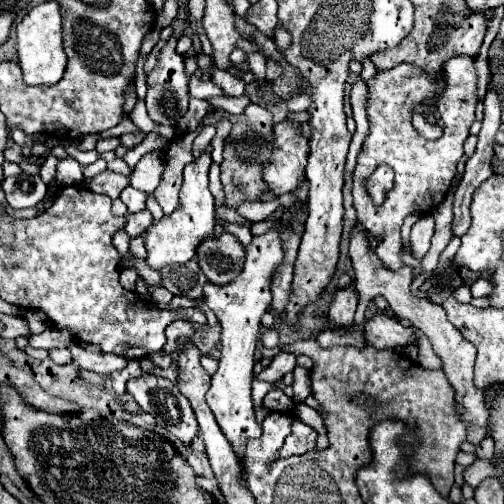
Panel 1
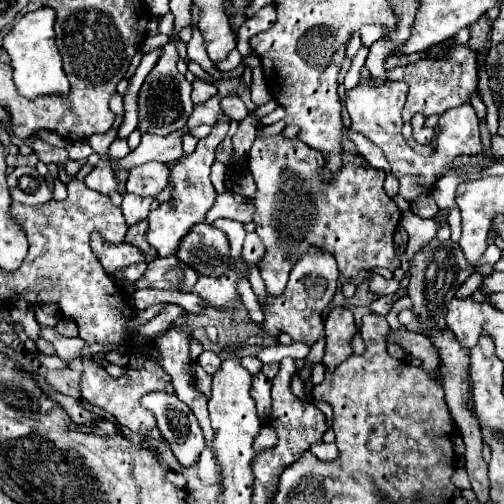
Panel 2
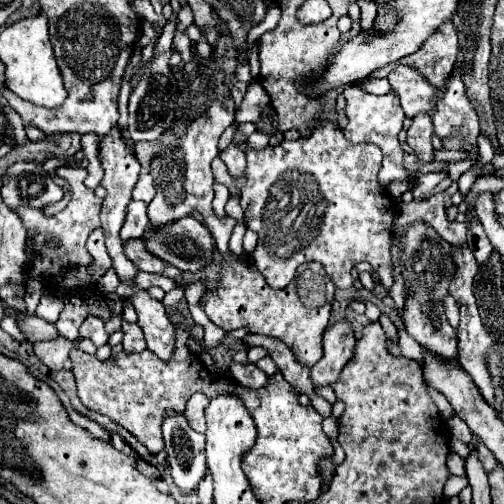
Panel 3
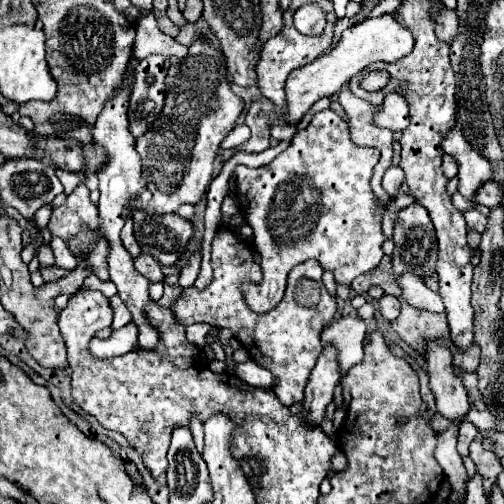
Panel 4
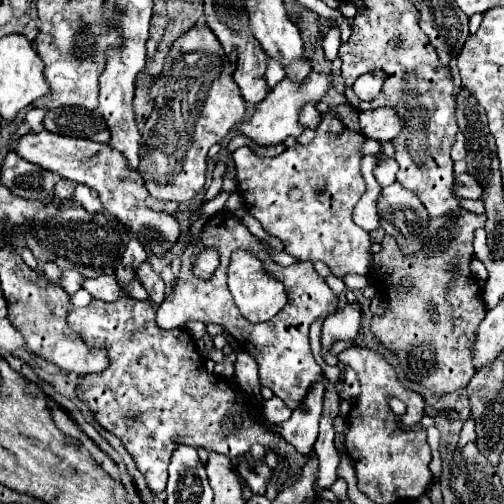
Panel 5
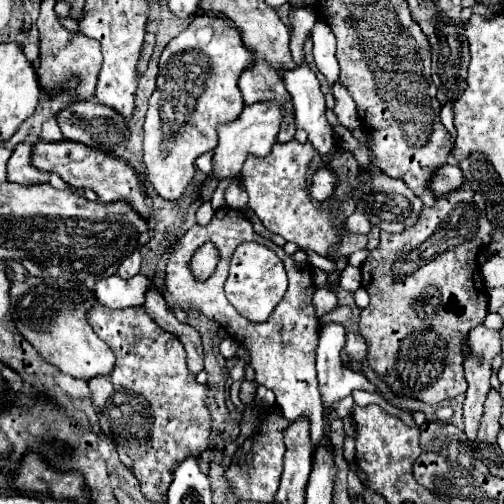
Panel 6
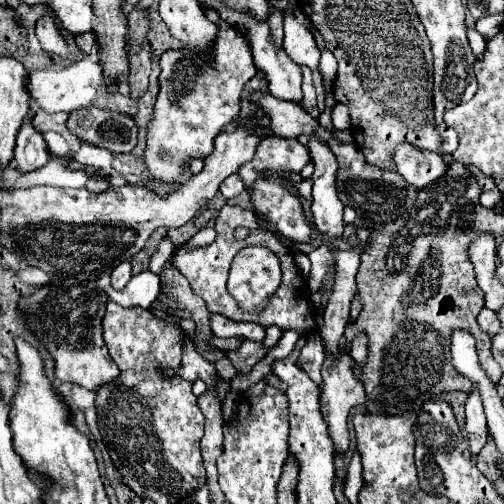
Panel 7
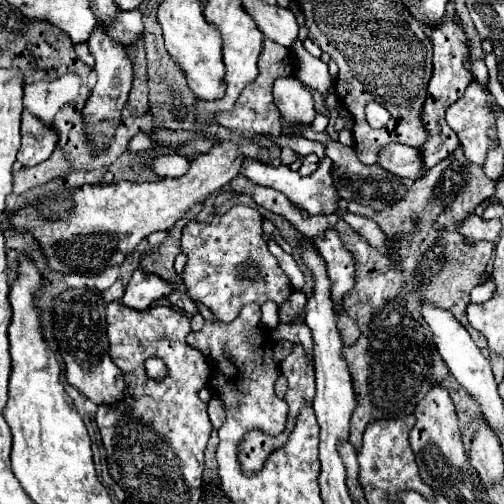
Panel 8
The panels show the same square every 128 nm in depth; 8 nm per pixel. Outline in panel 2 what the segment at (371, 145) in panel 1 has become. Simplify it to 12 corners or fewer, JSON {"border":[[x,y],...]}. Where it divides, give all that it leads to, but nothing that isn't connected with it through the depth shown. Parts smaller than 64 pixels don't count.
{"border":[[408,86],[348,90],[352,128],[382,148],[400,196],[430,194],[456,156],[483,152],[472,104],[440,116],[436,150],[402,136]]}

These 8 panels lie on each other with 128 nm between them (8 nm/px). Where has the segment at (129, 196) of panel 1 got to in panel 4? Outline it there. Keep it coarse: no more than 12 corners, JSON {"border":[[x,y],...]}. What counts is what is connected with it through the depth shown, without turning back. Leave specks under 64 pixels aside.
{"border":[[132,218],[122,228],[122,244],[132,256],[140,254]]}

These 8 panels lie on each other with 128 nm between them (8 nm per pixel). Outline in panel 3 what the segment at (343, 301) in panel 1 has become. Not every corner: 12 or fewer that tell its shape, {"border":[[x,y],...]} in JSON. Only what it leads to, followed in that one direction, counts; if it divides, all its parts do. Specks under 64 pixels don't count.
{"border":[[348,320],[324,332],[324,356],[312,366],[312,384],[328,386],[356,346]]}

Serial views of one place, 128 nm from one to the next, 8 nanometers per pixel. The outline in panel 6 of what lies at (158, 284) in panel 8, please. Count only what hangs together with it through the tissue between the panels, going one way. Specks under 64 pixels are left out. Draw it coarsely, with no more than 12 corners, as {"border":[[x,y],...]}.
{"border":[[114,274],[96,282],[94,296],[108,308],[142,306],[150,278]]}

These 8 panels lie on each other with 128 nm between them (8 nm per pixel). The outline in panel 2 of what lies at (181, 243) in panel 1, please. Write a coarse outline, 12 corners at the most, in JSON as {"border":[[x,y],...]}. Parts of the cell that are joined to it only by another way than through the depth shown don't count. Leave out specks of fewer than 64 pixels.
{"border":[[224,115],[194,154],[170,166],[172,202],[148,214],[148,244],[174,256],[216,202],[214,150],[229,130]]}

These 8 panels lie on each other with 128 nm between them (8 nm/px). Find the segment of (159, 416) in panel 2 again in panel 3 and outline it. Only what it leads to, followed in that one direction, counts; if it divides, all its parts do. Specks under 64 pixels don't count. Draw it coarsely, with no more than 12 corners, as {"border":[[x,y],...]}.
{"border":[[184,412],[162,434],[172,478],[190,492],[206,474],[206,436]]}

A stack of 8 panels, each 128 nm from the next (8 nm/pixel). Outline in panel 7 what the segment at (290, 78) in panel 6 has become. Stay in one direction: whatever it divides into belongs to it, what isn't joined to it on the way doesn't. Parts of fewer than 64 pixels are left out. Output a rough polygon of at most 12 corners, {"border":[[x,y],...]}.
{"border":[[312,136],[314,226],[324,242],[344,232],[332,150]]}

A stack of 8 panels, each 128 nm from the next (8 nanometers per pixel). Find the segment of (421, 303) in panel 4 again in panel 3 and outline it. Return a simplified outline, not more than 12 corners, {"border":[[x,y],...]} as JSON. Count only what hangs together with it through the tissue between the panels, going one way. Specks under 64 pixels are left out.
{"border":[[452,296],[444,298],[446,318],[456,328],[460,320],[456,300]]}

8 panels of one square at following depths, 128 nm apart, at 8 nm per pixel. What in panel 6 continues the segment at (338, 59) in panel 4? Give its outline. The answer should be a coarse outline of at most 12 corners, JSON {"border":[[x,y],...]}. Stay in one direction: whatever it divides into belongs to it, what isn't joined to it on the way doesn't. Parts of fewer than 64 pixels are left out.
{"border":[[246,106],[218,128],[216,178],[238,176],[248,152],[268,156],[284,108]]}

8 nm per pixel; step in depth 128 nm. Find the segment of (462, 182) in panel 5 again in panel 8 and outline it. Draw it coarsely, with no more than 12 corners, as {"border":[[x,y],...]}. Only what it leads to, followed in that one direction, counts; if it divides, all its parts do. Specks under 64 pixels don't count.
{"border":[[384,146],[378,164],[400,178],[426,174],[420,148]]}

